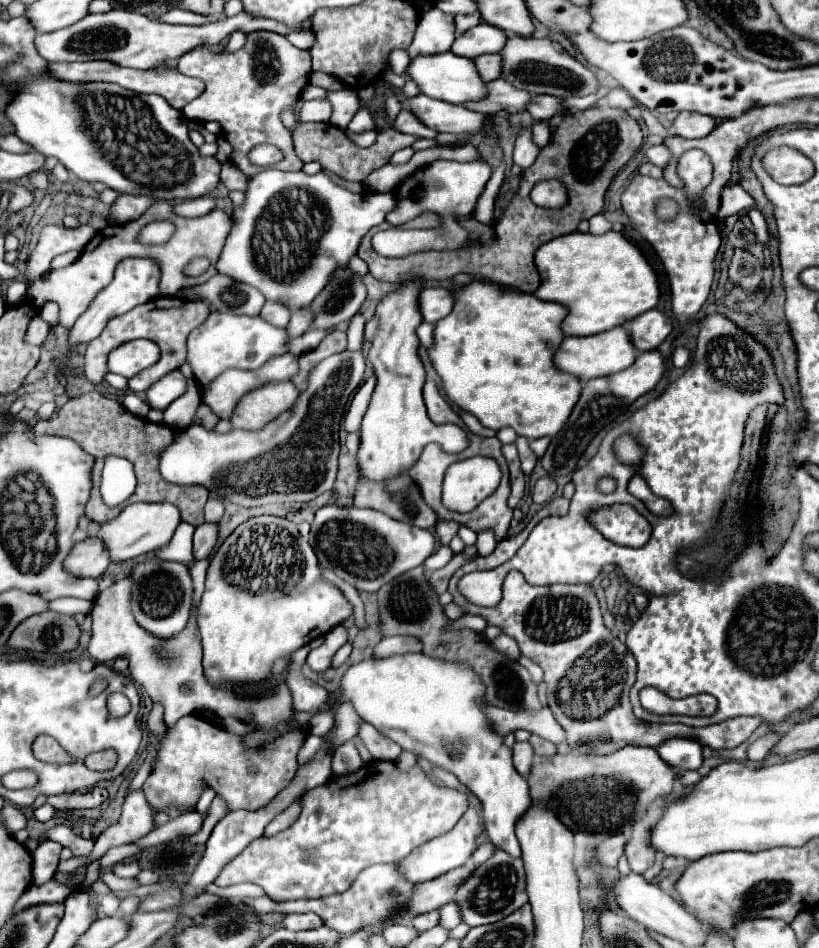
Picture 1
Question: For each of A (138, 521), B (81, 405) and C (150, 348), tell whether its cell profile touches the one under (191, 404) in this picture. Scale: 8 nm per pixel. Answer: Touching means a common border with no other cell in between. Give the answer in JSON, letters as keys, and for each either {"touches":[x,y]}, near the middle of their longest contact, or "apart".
{"A":"apart","B":{"touches":[171,426]},"C":"apart"}

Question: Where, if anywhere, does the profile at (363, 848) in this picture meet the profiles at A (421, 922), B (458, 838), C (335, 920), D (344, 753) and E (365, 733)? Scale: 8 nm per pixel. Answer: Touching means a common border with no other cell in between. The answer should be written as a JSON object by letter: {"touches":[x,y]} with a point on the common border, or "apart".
{"A":"apart","B":{"touches":[432,838]},"C":{"touches":[344,890]},"D":{"touches":[349,773]},"E":{"touches":[385,760]}}

